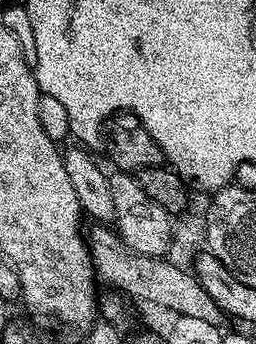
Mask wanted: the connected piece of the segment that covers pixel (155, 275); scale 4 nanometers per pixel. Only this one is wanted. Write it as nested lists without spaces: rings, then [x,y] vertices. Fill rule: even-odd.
[[[94,225],[94,228],[88,231],[88,242],[95,274],[103,284],[110,283],[106,285],[117,289],[123,296],[135,295],[146,303],[167,307],[168,310],[174,311],[175,316],[187,315],[200,317],[201,320],[217,325],[222,323],[224,312],[218,307],[216,301],[212,301],[204,285],[200,285],[198,276],[193,270],[186,268],[185,271],[184,268],[169,263],[169,258],[166,257],[137,255],[127,243],[122,242],[117,230],[106,225]]]

